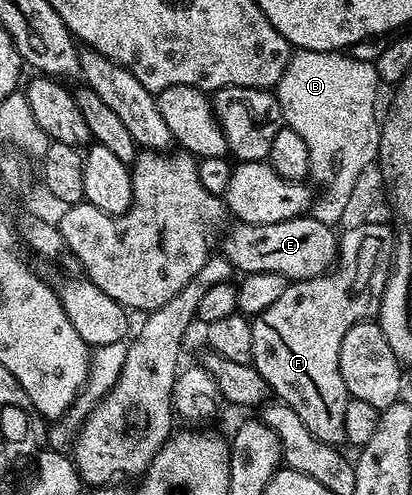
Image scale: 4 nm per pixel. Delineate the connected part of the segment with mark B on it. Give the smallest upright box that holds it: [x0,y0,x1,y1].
[274,50,381,224]

